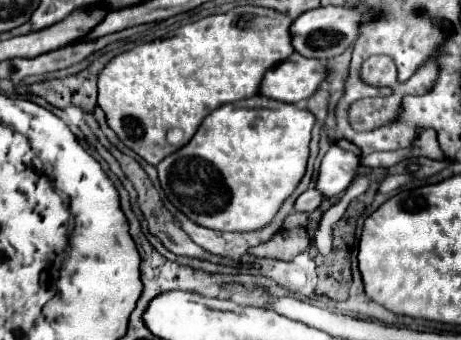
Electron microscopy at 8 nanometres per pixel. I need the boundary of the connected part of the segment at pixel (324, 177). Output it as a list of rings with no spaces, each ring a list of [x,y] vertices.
[[[332,145],[320,165],[320,173],[316,181],[318,191],[324,197],[334,197],[336,193],[346,191],[352,179],[356,177],[358,165],[360,165],[360,159],[354,153],[344,151],[338,145]]]

